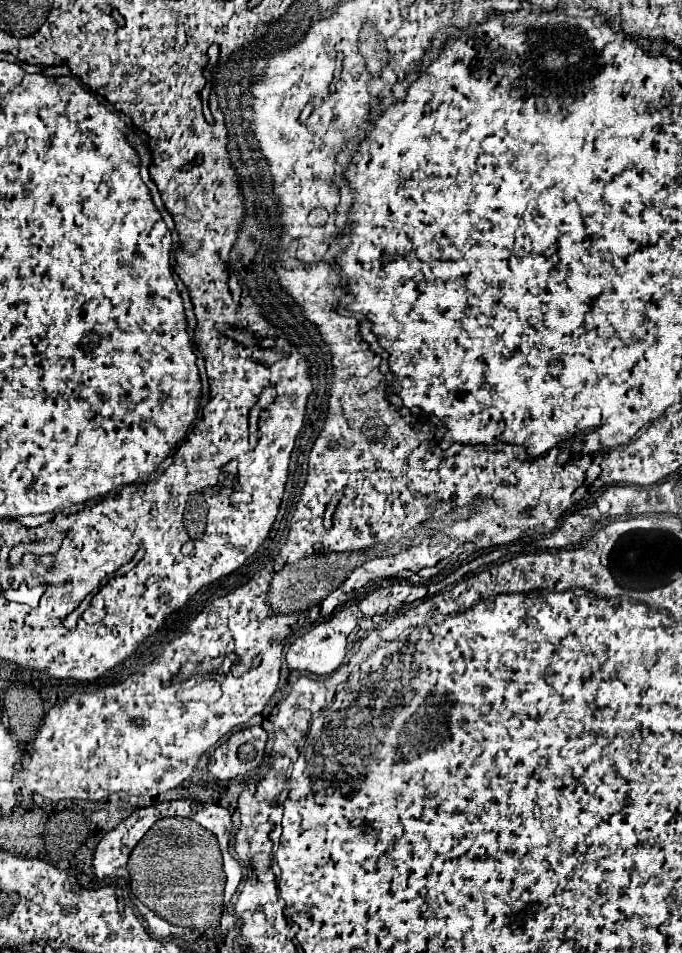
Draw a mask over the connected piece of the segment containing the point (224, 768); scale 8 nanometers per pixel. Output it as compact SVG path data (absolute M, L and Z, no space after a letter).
M251 726L229 736L209 756L209 772L219 780L231 780L257 768L263 760L267 732L261 726Z

